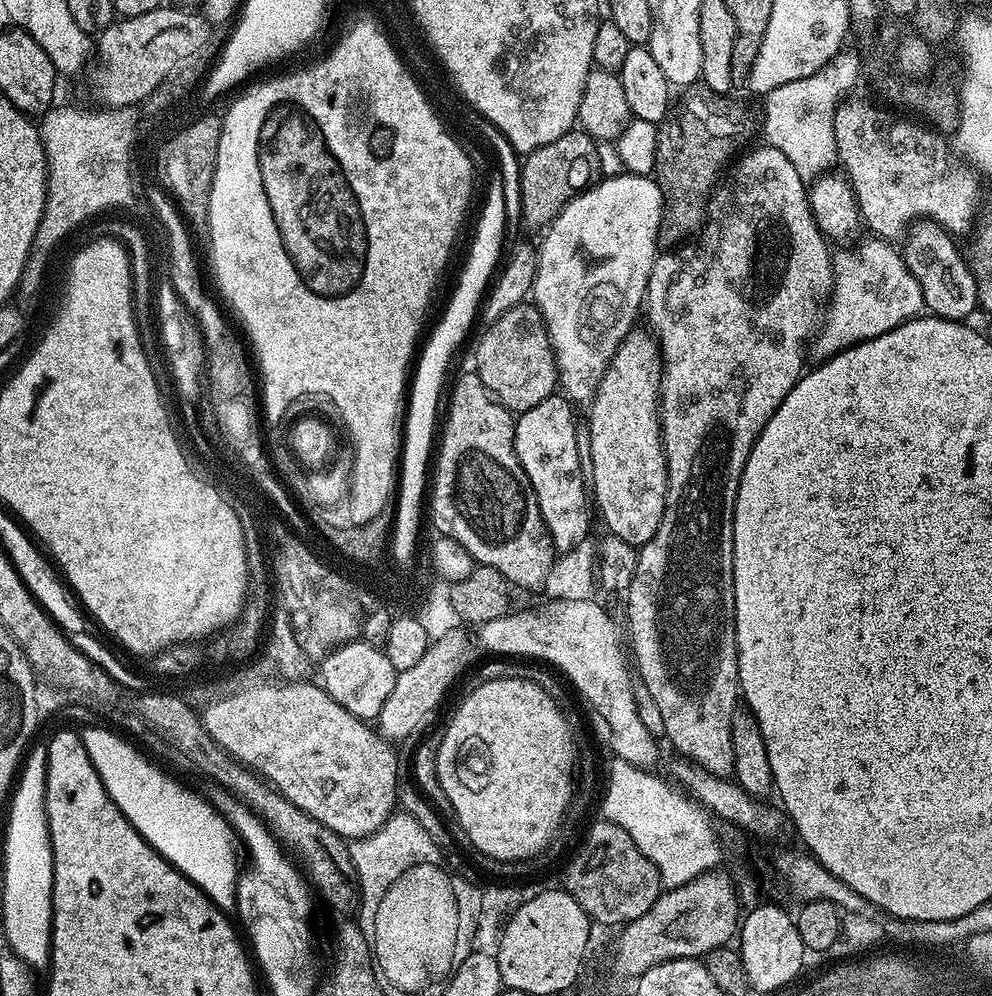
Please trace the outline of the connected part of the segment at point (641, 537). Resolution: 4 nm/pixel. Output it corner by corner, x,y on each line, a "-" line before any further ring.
633,330
622,342
598,390
590,402
592,410
586,419
590,430
591,453
594,460
594,508
600,511
611,535
633,546
642,546
654,538
662,522
668,489
668,471
664,445
660,443
660,374
662,361
658,345
647,331

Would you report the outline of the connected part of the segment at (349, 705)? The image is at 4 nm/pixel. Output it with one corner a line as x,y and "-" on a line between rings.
356,638
351,643
341,644
328,652
327,656
319,662
319,672
319,683
324,691
330,694
330,698
334,698
334,702
338,702
338,706
342,706
350,714
354,714
359,720
365,722
375,721
379,717
382,706
386,706
386,698
390,698
390,690
394,690
397,674
396,668
390,666
388,655
377,645
369,644
363,638

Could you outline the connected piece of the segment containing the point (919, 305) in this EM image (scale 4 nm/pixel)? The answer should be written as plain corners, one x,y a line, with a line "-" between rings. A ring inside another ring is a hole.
883,238
871,239
863,241
864,249
860,252
864,268
840,268
835,277
830,307
822,322
822,334
814,340
814,348
816,344
821,357
835,356
844,348
878,338
907,320
915,320
925,311
922,286
918,286
914,274
910,274
903,255
897,250
895,252
889,241

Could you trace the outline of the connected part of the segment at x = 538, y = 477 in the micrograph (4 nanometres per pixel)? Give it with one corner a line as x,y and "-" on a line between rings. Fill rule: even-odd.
553,394
538,402
538,406
515,417
518,462
530,478
530,486
538,498
544,525
552,536
552,547
560,554
571,552
580,540
589,535
590,496
582,488
575,442
578,419
572,411
574,405
567,396

